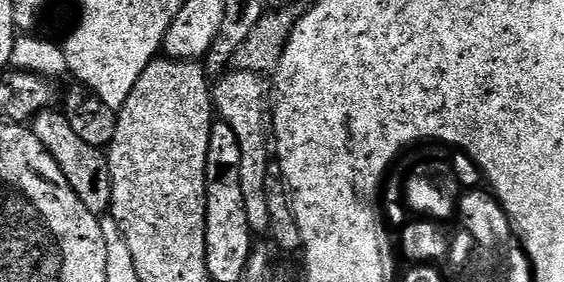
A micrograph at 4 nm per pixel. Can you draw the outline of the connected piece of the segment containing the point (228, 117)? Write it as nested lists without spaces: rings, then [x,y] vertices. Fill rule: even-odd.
[[[231,68],[213,82],[212,96],[217,116],[228,127],[240,145],[240,191],[244,191],[244,211],[248,211],[251,234],[269,234],[268,199],[264,179],[272,164],[272,149],[268,144],[268,89],[262,86],[263,78],[256,73]]]

